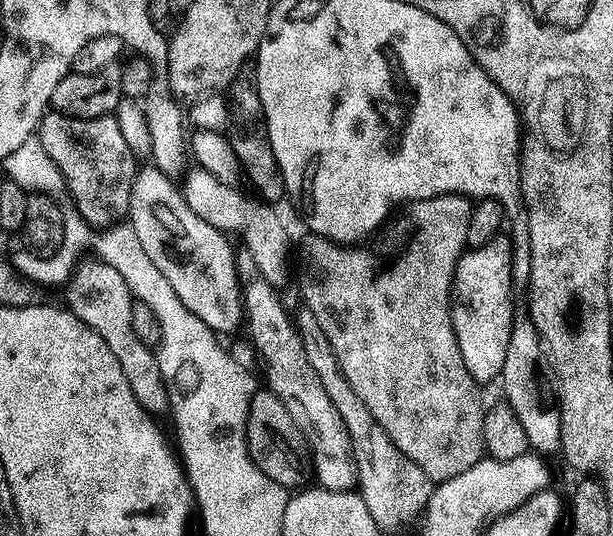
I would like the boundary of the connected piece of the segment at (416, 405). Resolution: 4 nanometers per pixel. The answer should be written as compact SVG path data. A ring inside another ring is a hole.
M441 194L435 198L425 198L422 202L413 203L410 214L410 219L406 222L406 230L398 230L394 234L394 239L391 240L390 246L394 250L398 250L389 258L386 254L377 254L374 250L365 250L365 245L362 244L343 244L340 242L333 242L332 240L320 236L319 234L307 233L306 239L302 243L297 243L296 252L298 248L298 286L302 289L302 303L305 309L312 312L312 316L316 316L316 324L320 324L320 329L323 330L324 336L328 336L328 344L332 344L332 352L336 352L336 360L340 364L340 372L344 372L344 380L348 380L348 384L352 384L352 392L356 392L356 396L360 396L360 400L364 400L368 412L372 412L372 416L376 416L376 424L380 424L380 428L384 428L388 432L388 436L392 440L392 444L396 444L396 448L400 448L400 452L404 452L404 456L408 456L408 460L412 460L412 464L416 464L426 475L430 477L431 483L437 484L444 480L452 480L452 476L460 476L460 472L468 472L468 468L472 468L472 464L479 462L484 456L484 416L486 415L484 409L484 401L478 395L480 390L479 383L474 381L472 372L468 372L468 368L464 368L464 356L460 356L460 344L456 344L456 332L452 328L452 316L450 315L450 303L452 301L452 283L454 280L454 269L460 260L460 256L467 249L466 241L468 240L468 220L472 216L475 203L467 198L465 194Z

